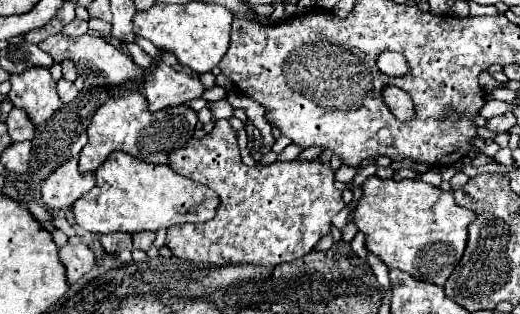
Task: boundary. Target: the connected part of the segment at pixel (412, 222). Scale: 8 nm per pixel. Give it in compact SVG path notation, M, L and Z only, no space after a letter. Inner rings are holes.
M369 176L361 188L363 194L355 202L351 216L359 232L365 234L367 250L379 256L389 268L399 268L409 276L443 286L463 256L467 244L467 226L473 222L475 212L457 206L452 193L421 180L397 182ZM431 244L447 244L453 248L453 252L421 252Z

